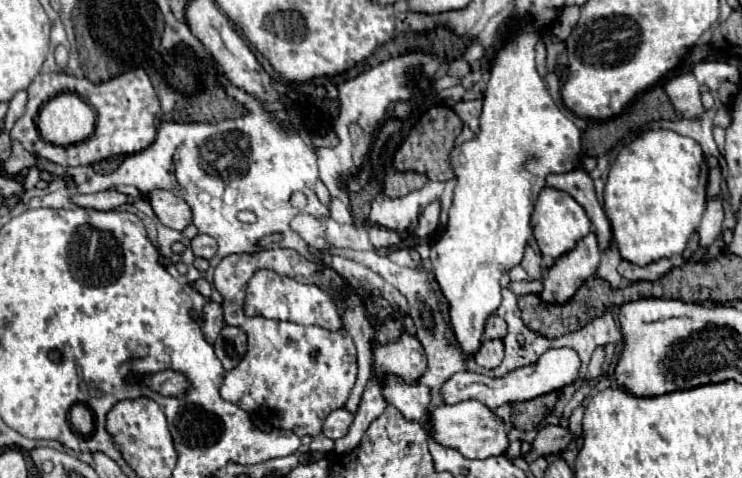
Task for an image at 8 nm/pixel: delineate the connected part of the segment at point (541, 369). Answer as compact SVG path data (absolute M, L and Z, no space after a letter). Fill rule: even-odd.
M553 348L553 350L547 350L535 364L517 368L503 378L491 378L487 374L477 374L477 372L469 372L469 370L457 372L441 386L441 398L443 398L443 404L459 404L465 400L479 400L489 410L495 410L503 404L525 402L525 400L537 398L541 394L559 390L561 386L575 382L577 372L579 372L579 356L571 348Z

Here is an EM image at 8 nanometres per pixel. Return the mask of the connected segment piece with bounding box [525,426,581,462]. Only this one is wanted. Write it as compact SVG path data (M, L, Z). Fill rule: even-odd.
M545 426L537 432L533 444L531 444L531 452L527 454L527 462L533 462L539 456L549 456L549 454L557 454L563 448L567 448L567 444L571 444L575 438L579 438L581 434L573 434L571 430L563 428L563 426Z

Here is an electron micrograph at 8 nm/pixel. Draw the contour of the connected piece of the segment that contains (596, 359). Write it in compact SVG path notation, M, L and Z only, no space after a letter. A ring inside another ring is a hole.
M597 348L595 350L595 356L591 358L591 362L589 362L589 372L587 372L587 376L585 376L585 380L593 380L593 378L597 378L599 374L601 374L601 364L603 364L603 348Z

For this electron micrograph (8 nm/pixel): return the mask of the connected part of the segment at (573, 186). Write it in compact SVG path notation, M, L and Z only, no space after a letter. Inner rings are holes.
M571 170L571 172L563 172L563 174L549 174L547 176L547 186L571 194L585 208L589 220L595 226L595 234L597 234L601 250L607 248L607 242L611 240L611 226L609 226L609 220L605 216L601 204L597 202L591 176L583 170Z

